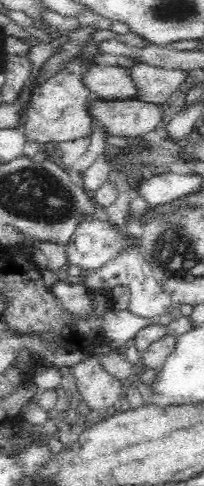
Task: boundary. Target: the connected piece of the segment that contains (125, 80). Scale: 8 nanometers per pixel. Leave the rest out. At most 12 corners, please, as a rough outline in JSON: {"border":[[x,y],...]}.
{"border":[[92,63],[83,81],[95,97],[134,99],[131,68]]}

